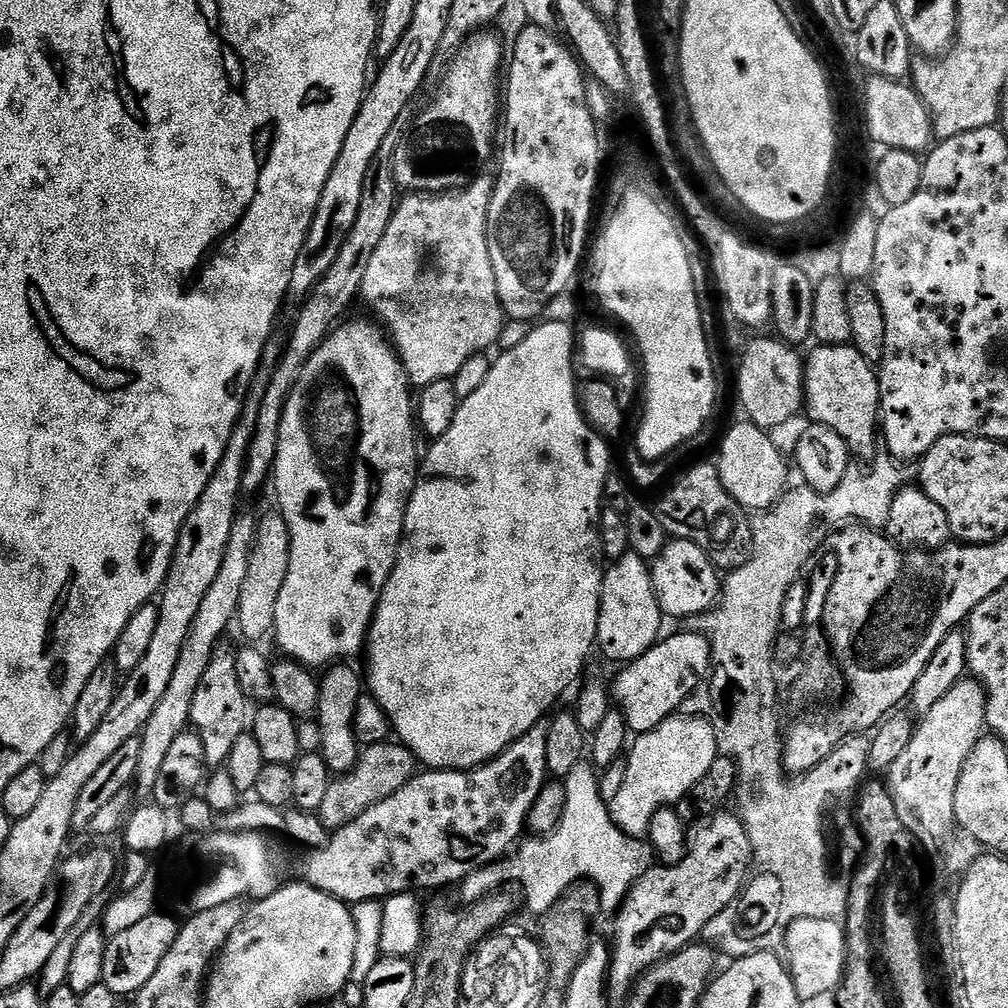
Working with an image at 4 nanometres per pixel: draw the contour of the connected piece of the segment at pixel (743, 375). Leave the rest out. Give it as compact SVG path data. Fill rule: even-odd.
M779 338L772 340L752 340L744 348L744 357L740 360L740 373L736 376L736 388L740 391L740 404L749 421L762 429L781 425L789 418L801 415L804 408L804 360L797 349Z

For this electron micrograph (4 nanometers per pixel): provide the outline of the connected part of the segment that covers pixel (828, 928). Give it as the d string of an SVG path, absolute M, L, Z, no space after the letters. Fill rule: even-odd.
M798 918L785 932L783 951L786 953L786 967L792 976L794 986L801 1000L811 1002L819 996L835 993L844 977L846 942L844 926L839 919Z

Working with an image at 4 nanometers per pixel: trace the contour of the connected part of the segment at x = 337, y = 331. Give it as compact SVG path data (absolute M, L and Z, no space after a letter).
M353 318L345 319L343 322L333 328L332 333L318 346L312 354L310 354L308 361L302 366L302 372L298 374L298 380L294 382L294 388L290 390L290 398L286 402L286 410L282 414L282 430L278 434L278 454L276 455L276 466L274 469L274 484L276 480L276 500L278 503L278 510L286 518L286 526L290 526L290 570L286 574L286 582L282 582L282 594L278 594L278 606L274 606L274 622L276 623L274 629L274 637L276 636L276 644L281 648L283 655L287 659L295 660L297 664L303 664L312 670L320 670L325 666L331 666L337 662L343 661L345 658L352 658L356 651L365 647L368 639L368 630L372 626L372 619L376 613L376 607L380 601L380 592L386 586L386 582L390 578L390 570L394 570L394 562L396 555L400 549L400 539L404 533L404 519L406 518L406 510L408 503L412 497L412 491L416 485L416 478L418 475L418 452L416 456L416 436L418 437L418 424L414 419L414 392L408 382L408 376L404 373L404 367L400 361L399 356L396 355L396 349L392 347L389 337L386 335L385 329L381 327L375 319L367 318L368 320L352 320Z

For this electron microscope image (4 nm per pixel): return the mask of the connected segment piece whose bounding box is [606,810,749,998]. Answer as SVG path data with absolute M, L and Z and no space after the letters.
M728 811L711 813L705 824L697 823L682 862L649 867L625 896L615 913L616 941L610 944L612 966L606 988L611 995L627 997L646 969L687 948L711 919L727 913L737 903L742 876L736 871L743 869L749 859L748 831L739 815Z

